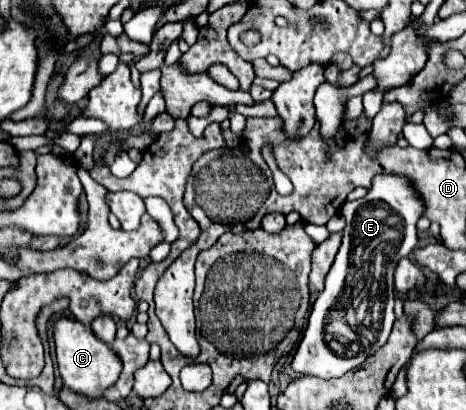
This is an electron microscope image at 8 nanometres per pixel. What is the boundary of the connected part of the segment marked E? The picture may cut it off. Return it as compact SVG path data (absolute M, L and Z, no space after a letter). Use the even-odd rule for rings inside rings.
M376 175L368 195L346 201L340 215L346 219L340 251L326 277L324 291L314 301L308 327L290 363L292 371L320 379L346 375L388 339L394 323L394 269L418 243L416 221L422 215L422 201L406 177ZM332 309L346 311L350 327L326 325Z

